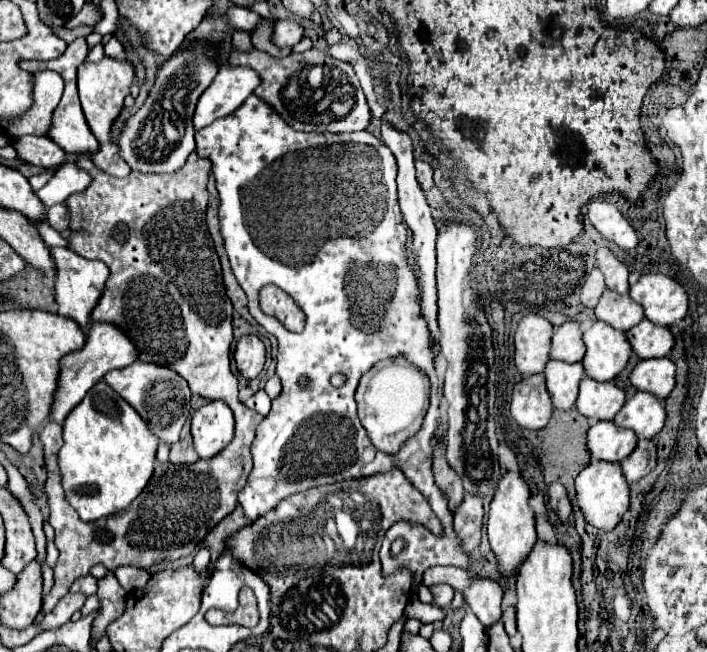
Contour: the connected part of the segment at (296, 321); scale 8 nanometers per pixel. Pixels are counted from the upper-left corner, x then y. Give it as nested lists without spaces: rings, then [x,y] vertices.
[[[270,284],[260,290],[260,308],[264,314],[270,314],[278,318],[290,332],[301,332],[305,326],[305,315],[294,304],[286,292],[282,292],[278,286]]]

